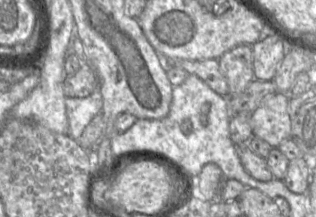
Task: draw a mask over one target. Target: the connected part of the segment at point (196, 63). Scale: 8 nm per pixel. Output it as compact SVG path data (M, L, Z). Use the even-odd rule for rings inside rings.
M217 59L207 60L172 60L174 66L180 66L188 74L194 74L207 83L211 89L223 97L229 97L229 86L220 70Z

